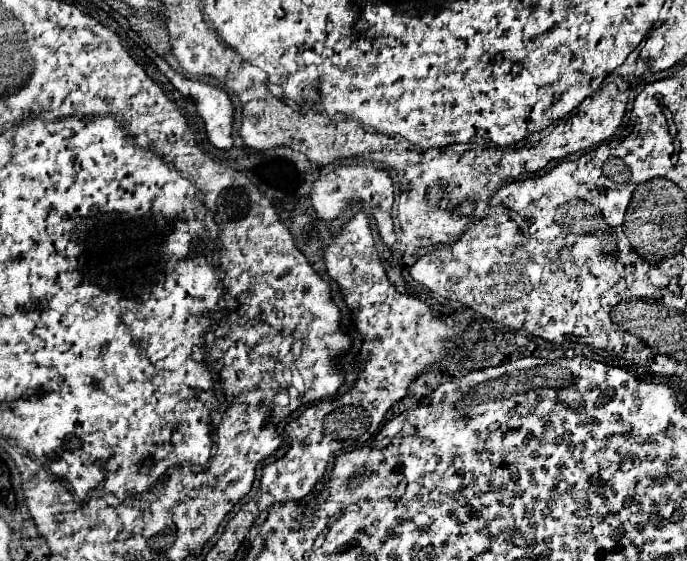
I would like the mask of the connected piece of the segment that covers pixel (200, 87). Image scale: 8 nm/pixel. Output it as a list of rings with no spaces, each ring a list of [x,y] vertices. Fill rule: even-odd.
[[[150,51],[150,57],[156,61],[158,69],[172,81],[172,85],[186,97],[196,103],[198,115],[206,123],[208,139],[218,149],[232,149],[232,123],[234,123],[234,103],[226,95],[226,91],[206,85],[202,81],[190,81],[176,73],[162,57]]]

